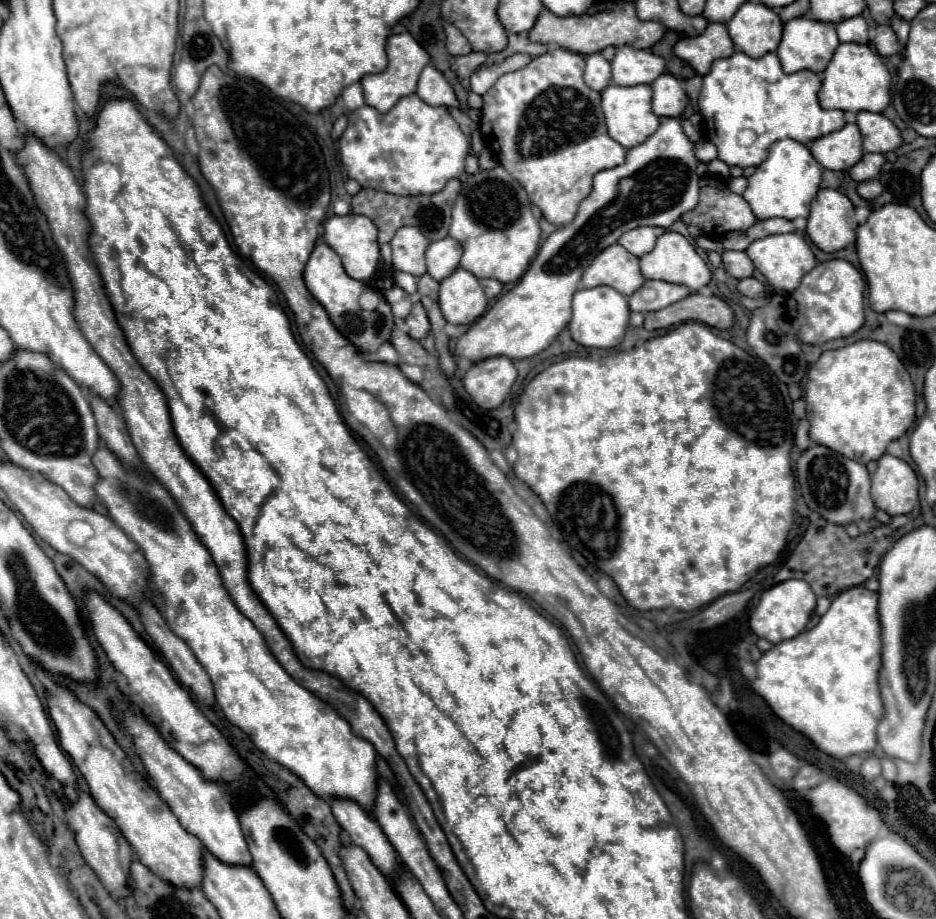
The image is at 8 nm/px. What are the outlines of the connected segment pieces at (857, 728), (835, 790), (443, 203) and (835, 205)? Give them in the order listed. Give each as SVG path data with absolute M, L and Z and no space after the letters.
M863 585L841 591L829 611L819 623L787 641L773 645L757 661L757 677L751 681L755 693L759 693L773 713L809 737L823 753L843 761L851 755L865 755L875 749L875 727L883 717L883 705L877 687L879 673L879 617L877 617L877 593Z
M829 779L829 781L809 789L807 801L809 801L813 815L817 815L827 825L831 843L845 855L849 855L857 847L867 847L879 835L879 829L883 827L881 815L873 807L869 807L857 791L849 789L847 785L839 783L837 779Z
M451 179L445 189L441 189L439 193L433 195L417 195L417 197L399 197L399 195L391 195L391 193L383 193L383 191L371 191L371 189L361 189L355 197L353 197L353 213L357 215L365 215L369 217L377 229L379 229L379 243L389 243L395 235L397 229L405 227L405 225L413 225L417 227L429 241L439 241L447 237L447 223L451 221L451 207L447 213L447 203L453 203L459 195L459 187L461 181L459 179Z
M819 189L817 197L811 203L811 213L807 217L807 229L805 231L807 231L809 239L815 245L819 245L821 251L835 253L843 247L847 247L855 239L851 225L853 225L853 229L857 227L857 221L853 215L853 203L843 193L839 193L835 189Z

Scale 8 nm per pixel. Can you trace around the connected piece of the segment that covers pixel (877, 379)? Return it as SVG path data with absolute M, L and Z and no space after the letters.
M861 339L847 347L825 351L817 359L817 363L811 365L811 371L807 375L805 403L807 403L807 419L811 423L809 429L811 441L829 447L831 451L863 465L869 461L877 461L885 453L887 445L905 435L915 421L915 387L903 363L885 343L871 339Z

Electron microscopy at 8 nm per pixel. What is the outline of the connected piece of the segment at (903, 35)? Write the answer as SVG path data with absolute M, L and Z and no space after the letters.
M893 15L893 19L891 19L889 23L891 23L893 31L897 33L897 39L899 39L899 45L901 45L901 53L899 53L899 57L901 57L901 55L903 55L903 51L905 51L905 45L907 45L907 35L909 35L909 23L907 23L905 19L901 19L899 15Z

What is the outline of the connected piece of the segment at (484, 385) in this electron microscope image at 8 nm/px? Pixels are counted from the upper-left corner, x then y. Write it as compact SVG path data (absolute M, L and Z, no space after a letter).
M495 357L471 365L463 377L463 387L481 409L497 409L509 395L515 379L517 369L513 367L513 361Z

